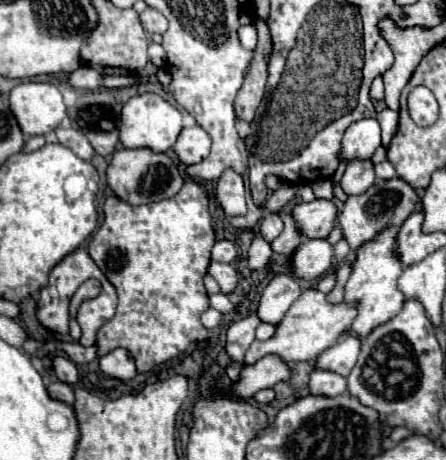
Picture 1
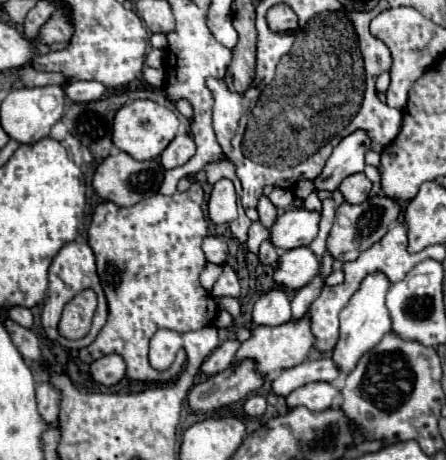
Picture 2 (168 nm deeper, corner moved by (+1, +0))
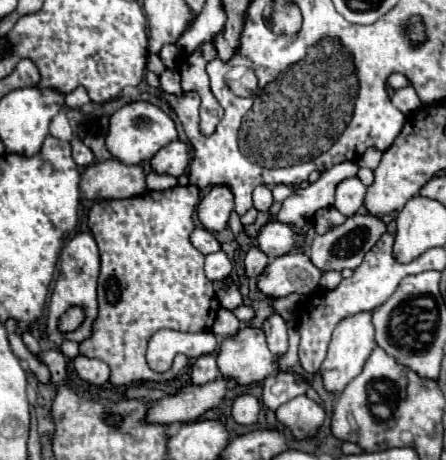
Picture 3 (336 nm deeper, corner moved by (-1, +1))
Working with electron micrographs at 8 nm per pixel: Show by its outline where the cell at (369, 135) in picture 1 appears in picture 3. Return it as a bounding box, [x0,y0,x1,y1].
[276,160,358,232]

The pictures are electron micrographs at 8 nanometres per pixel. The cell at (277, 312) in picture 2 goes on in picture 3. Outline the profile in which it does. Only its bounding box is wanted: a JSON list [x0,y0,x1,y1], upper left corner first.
[262,314,288,354]

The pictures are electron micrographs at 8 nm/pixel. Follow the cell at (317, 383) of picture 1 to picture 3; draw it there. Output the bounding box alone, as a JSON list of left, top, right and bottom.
[276,394,326,438]

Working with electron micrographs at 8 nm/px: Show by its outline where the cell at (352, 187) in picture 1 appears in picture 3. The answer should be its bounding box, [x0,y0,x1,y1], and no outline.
[334,176,366,216]

